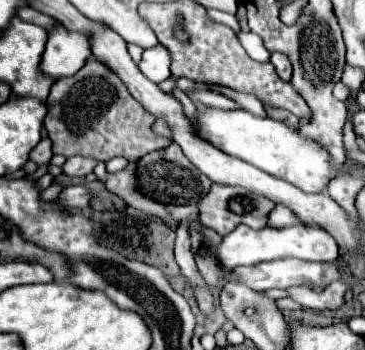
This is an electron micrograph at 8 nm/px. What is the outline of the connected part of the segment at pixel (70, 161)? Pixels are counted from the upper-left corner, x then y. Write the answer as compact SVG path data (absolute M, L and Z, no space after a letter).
M73 156L73 158L67 158L67 162L61 166L63 174L67 176L75 176L75 178L85 178L89 172L93 172L97 160L91 160L91 158L85 158L85 156Z

